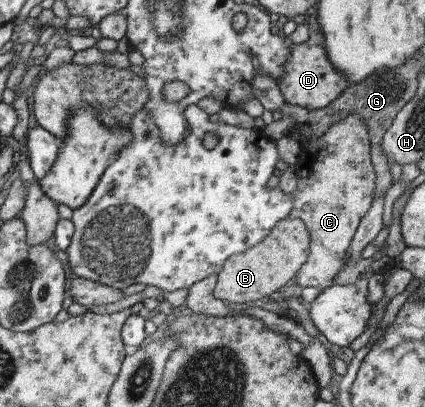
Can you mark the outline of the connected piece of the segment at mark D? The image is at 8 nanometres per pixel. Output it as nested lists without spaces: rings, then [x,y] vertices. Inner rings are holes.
[[[320,27],[310,28],[305,42],[293,43],[289,51],[289,62],[285,63],[284,77],[278,82],[286,103],[308,109],[320,109],[332,103],[351,83],[346,74],[335,70],[327,56],[325,37]]]

